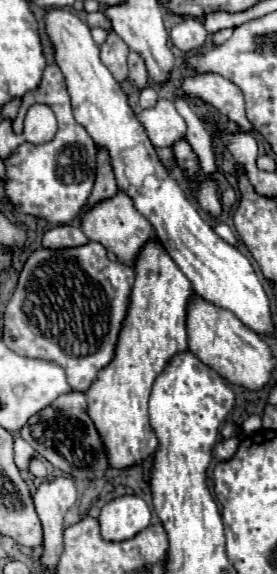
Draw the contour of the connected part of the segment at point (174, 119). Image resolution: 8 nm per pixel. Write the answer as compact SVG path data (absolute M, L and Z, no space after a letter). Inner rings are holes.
M158 100L154 108L142 110L138 120L156 148L168 148L186 134L186 122L170 100Z

